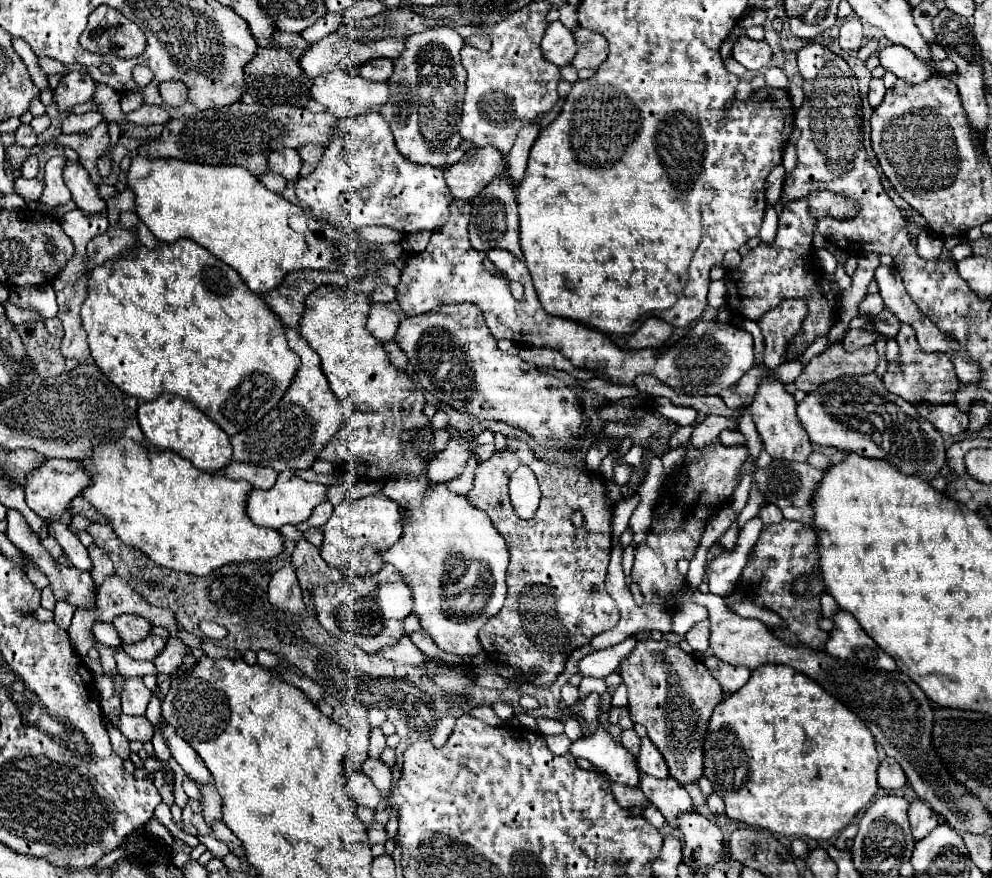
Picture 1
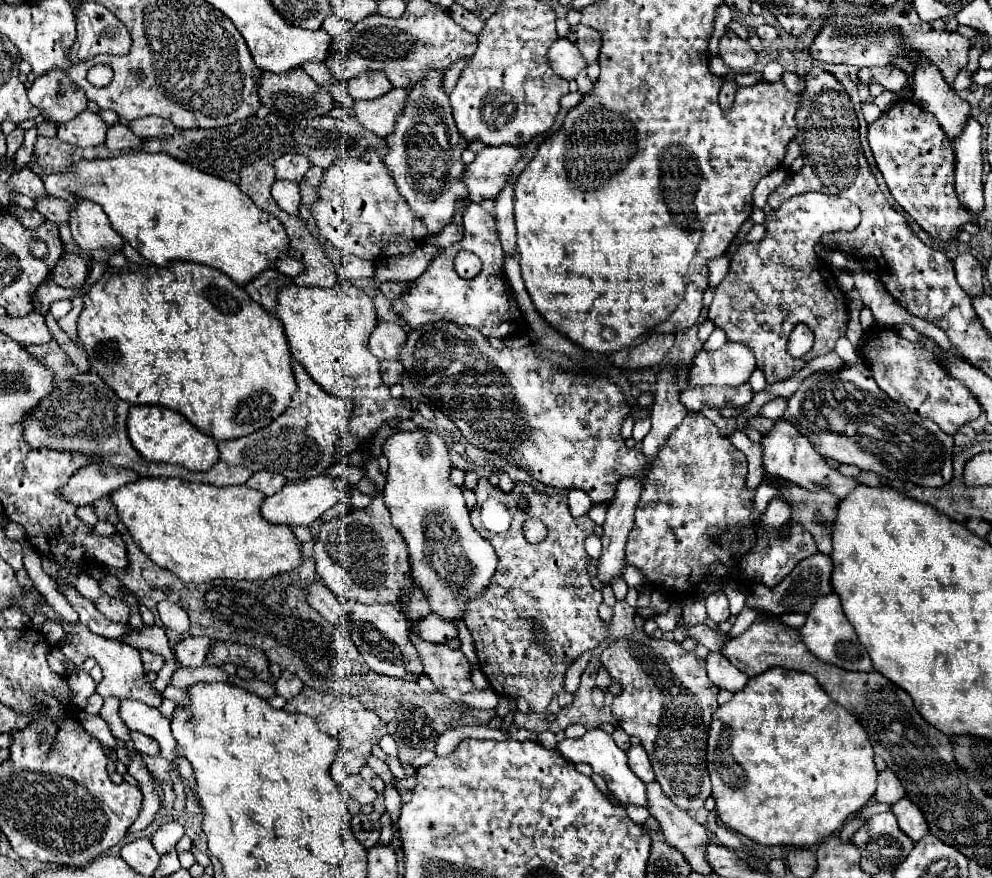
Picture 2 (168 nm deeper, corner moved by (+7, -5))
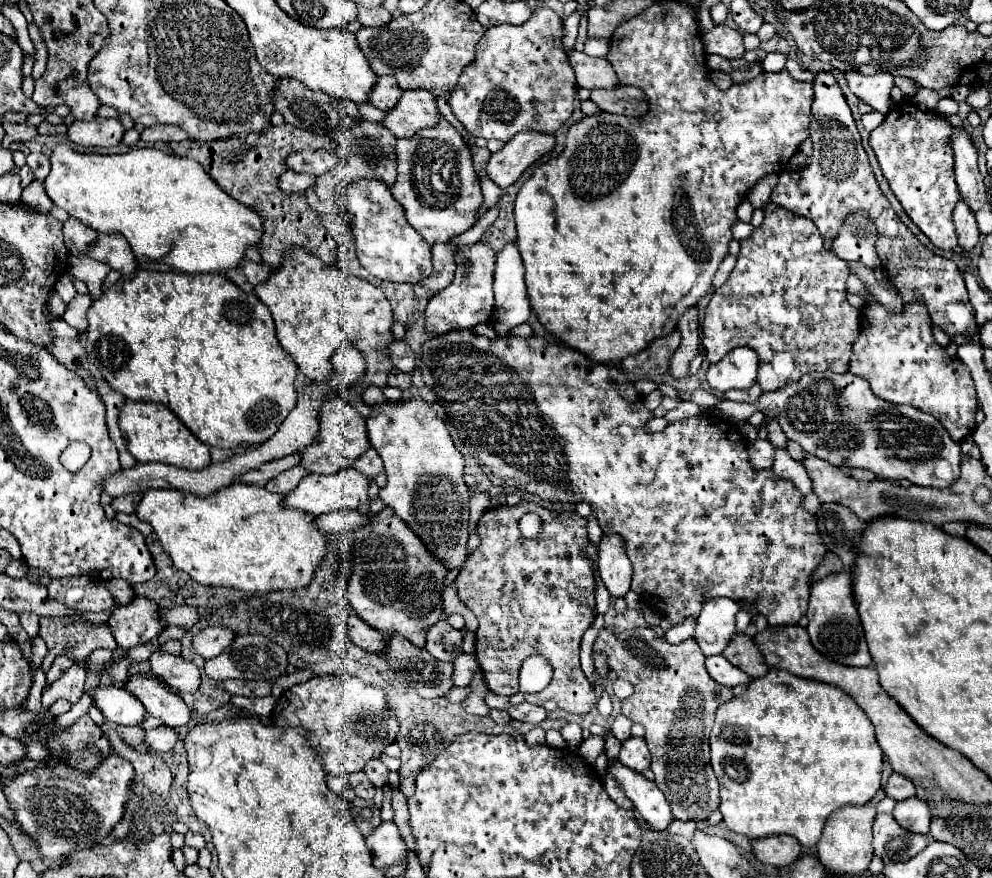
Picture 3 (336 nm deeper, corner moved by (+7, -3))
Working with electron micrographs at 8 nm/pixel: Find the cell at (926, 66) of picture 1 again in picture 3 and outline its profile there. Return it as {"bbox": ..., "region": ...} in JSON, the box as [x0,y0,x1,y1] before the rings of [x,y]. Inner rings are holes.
{"bbox":[845,72,893,114],"region":[[[847,72],[845,78],[857,98],[871,104],[881,114],[889,112],[889,92],[893,88],[893,76],[889,72],[875,72],[873,76],[865,76],[861,72]]]}

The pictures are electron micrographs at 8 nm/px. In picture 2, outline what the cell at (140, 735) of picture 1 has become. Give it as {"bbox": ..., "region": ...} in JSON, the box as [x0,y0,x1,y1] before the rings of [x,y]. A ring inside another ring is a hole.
{"bbox":[131,732,159,756],"region":[[[131,732],[131,740],[133,740],[135,750],[137,750],[139,754],[147,754],[147,756],[157,756],[157,754],[159,754],[159,744],[157,744],[153,738]]]}

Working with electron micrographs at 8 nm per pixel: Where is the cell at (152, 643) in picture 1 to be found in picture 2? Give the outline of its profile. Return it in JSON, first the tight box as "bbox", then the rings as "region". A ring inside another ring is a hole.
{"bbox":[141,652,165,672],"region":[[[141,652],[141,658],[143,658],[143,666],[147,672],[159,672],[165,664],[163,656],[161,654],[153,654],[153,652]]]}

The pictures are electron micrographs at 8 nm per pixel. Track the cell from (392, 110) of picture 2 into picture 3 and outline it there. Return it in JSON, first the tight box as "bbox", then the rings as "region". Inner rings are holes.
{"bbox":[383,90,439,138],"region":[[[405,90],[401,100],[385,114],[383,126],[397,138],[413,136],[417,130],[435,126],[439,112],[435,106],[435,96],[427,90]]]}

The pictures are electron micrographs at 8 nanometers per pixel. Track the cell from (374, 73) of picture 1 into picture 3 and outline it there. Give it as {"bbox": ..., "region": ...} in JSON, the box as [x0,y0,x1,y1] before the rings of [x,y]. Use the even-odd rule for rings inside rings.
{"bbox":[369,76,403,110],"region":[[[379,76],[379,80],[375,82],[375,88],[371,88],[369,92],[369,104],[381,108],[381,110],[391,110],[397,100],[401,98],[403,90],[397,86],[397,80],[391,76]]]}

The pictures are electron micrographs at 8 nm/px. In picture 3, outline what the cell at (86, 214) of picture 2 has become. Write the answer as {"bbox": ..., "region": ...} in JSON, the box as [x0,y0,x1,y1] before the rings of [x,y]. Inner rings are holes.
{"bbox":[87,232,137,276],"region":[[[99,232],[99,240],[91,244],[91,252],[87,252],[87,256],[109,264],[113,270],[121,272],[123,276],[133,276],[137,268],[135,256],[127,240],[123,240],[123,236],[103,236],[103,232]]]}

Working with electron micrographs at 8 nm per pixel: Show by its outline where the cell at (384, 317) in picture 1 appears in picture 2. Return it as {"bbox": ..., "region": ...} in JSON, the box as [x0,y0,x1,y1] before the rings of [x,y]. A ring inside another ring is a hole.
{"bbox":[369,322,407,360],"region":[[[379,322],[371,334],[369,348],[379,360],[399,360],[401,348],[407,340],[407,332],[399,324]]]}

